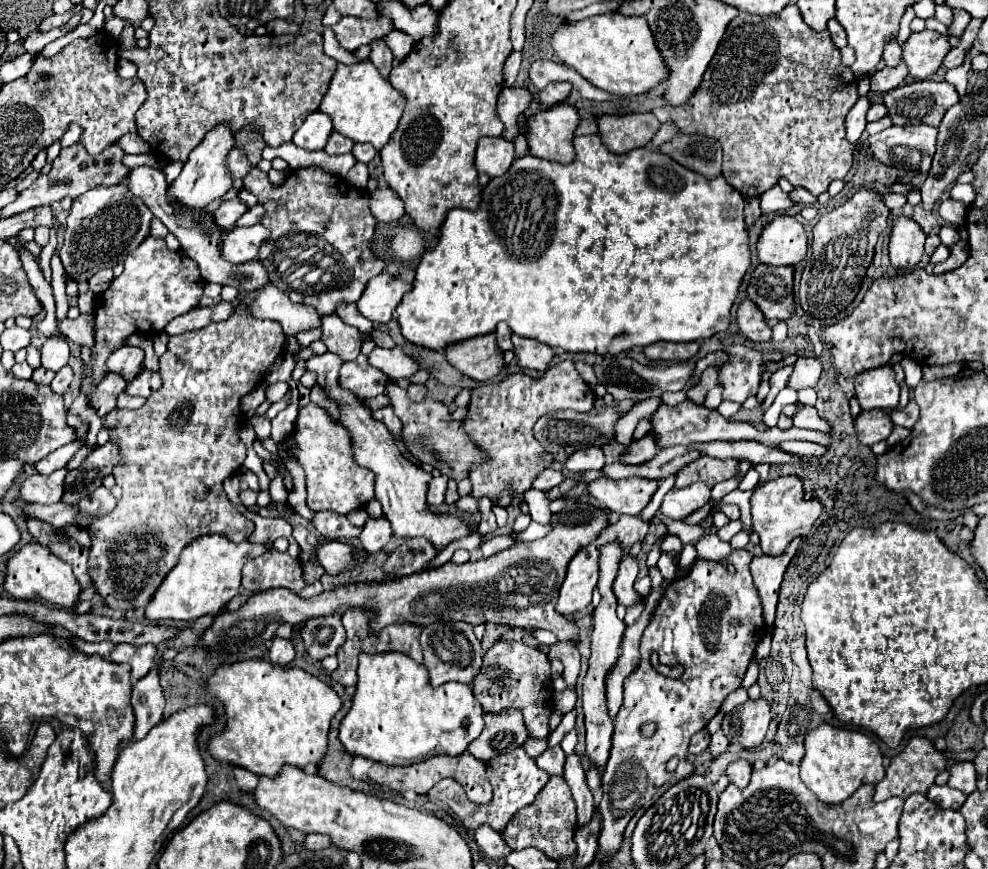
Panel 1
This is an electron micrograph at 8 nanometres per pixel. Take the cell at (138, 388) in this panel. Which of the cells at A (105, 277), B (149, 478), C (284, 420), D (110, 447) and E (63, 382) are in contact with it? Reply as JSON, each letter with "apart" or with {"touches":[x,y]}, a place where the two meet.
{"A":"apart","B":{"touches":[160,387]},"C":"apart","D":"apart","E":"apart"}

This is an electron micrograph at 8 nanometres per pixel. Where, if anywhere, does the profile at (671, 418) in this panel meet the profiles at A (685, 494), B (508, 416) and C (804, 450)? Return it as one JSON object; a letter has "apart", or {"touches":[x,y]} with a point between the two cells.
{"A":"apart","B":"apart","C":{"touches":[803,440]}}

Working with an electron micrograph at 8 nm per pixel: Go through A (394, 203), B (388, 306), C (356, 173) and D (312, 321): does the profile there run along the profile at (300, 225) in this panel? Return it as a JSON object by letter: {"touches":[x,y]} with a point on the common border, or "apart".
{"A":{"touches":[370,208]},"B":{"touches":[366,284]},"C":{"touches":[353,186]},"D":{"touches":[279,288]}}

